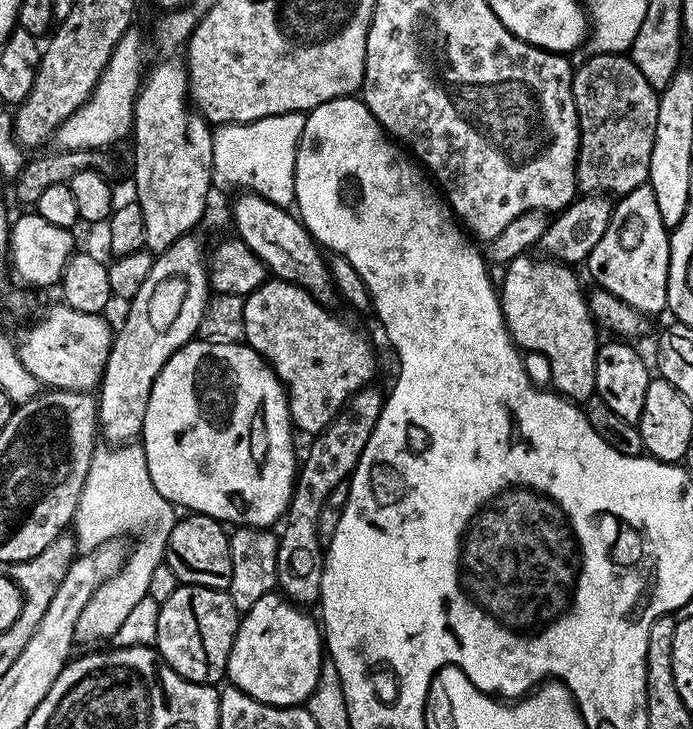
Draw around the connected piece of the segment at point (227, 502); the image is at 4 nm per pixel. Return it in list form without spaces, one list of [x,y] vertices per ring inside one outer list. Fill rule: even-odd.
[[[193,338],[183,344],[172,357],[162,366],[154,386],[150,390],[150,406],[146,406],[146,418],[142,443],[146,454],[146,466],[150,470],[150,482],[158,486],[158,494],[166,498],[173,506],[179,506],[192,514],[209,516],[228,526],[243,526],[245,528],[271,529],[276,519],[283,517],[288,511],[288,503],[292,500],[292,487],[296,484],[298,471],[298,452],[292,445],[294,425],[288,415],[288,394],[283,384],[272,371],[272,365],[263,360],[247,343],[215,344],[199,338]]]

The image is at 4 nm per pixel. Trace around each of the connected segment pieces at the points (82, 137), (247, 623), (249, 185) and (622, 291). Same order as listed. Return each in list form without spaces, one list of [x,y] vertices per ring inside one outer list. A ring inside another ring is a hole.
[[[130,30],[112,51],[110,62],[106,70],[102,70],[90,98],[56,129],[55,143],[60,143],[57,145],[64,150],[69,148],[104,150],[107,144],[112,144],[123,136],[127,137],[132,130],[132,111],[136,105],[136,93],[140,90],[145,72],[146,64],[144,68],[144,52],[140,49],[140,36],[136,30]]]
[[[269,594],[258,598],[252,609],[243,613],[228,659],[226,676],[231,687],[241,688],[258,702],[279,708],[294,708],[307,702],[320,677],[320,668],[326,662],[326,641],[321,625],[317,621],[315,624],[304,612],[307,611],[301,610],[283,595]]]
[[[287,112],[277,116],[267,116],[249,124],[225,124],[215,129],[212,145],[212,178],[217,185],[240,188],[245,193],[261,196],[274,202],[279,208],[288,208],[296,198],[296,148],[300,145],[300,135],[304,129],[303,112]]]
[[[643,184],[615,201],[610,226],[588,255],[586,269],[596,279],[596,288],[606,289],[626,306],[645,314],[663,313],[668,306],[669,239],[670,229],[662,222],[652,185]]]

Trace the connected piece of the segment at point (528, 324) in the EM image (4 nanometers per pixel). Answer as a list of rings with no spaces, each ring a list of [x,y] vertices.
[[[525,254],[514,258],[503,269],[504,285],[498,288],[500,309],[504,312],[504,325],[508,328],[517,348],[525,353],[537,352],[548,359],[548,368],[552,371],[555,391],[573,402],[587,402],[596,390],[596,340],[597,325],[588,311],[586,292],[580,289],[580,280],[569,265],[543,255]]]

